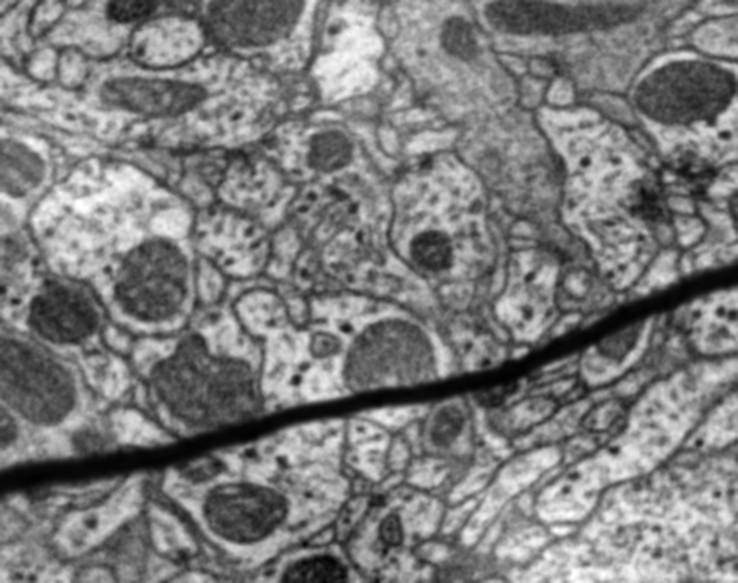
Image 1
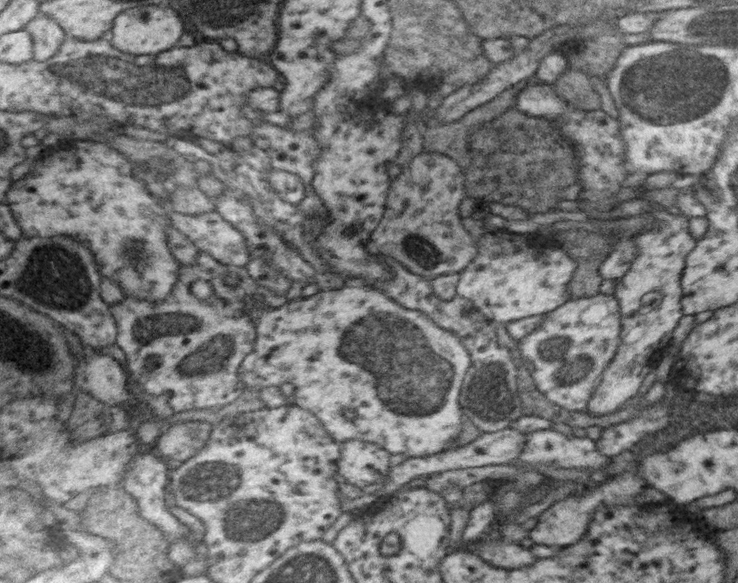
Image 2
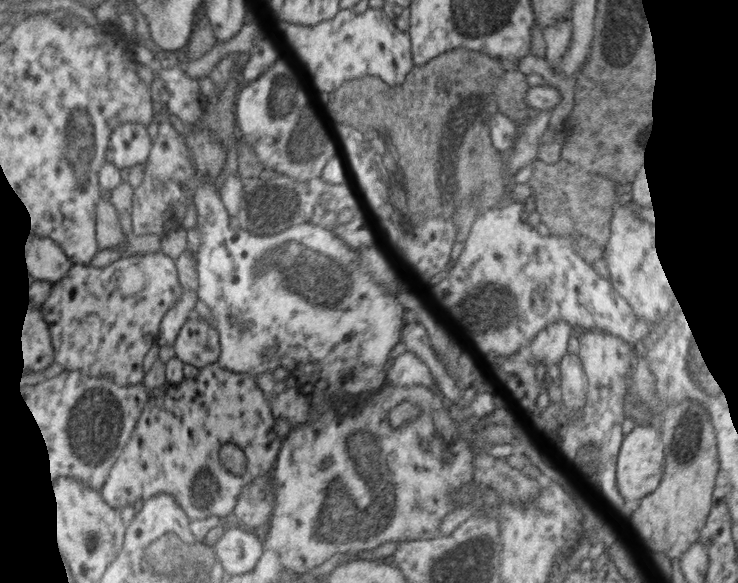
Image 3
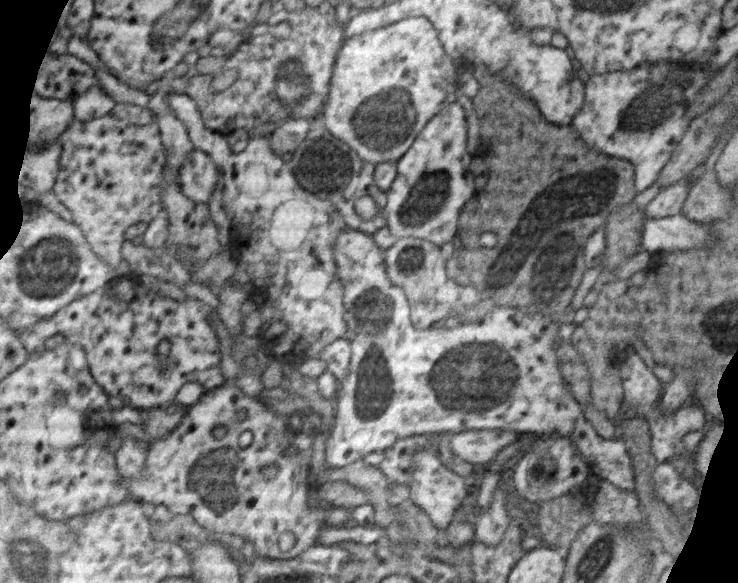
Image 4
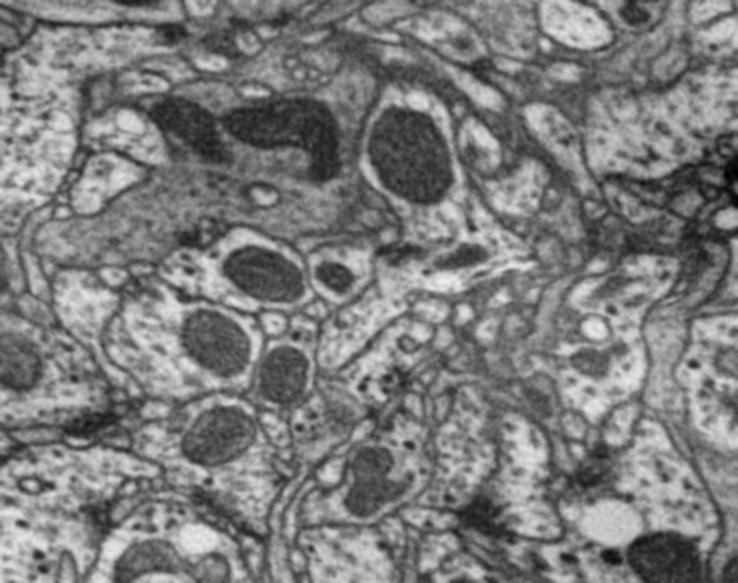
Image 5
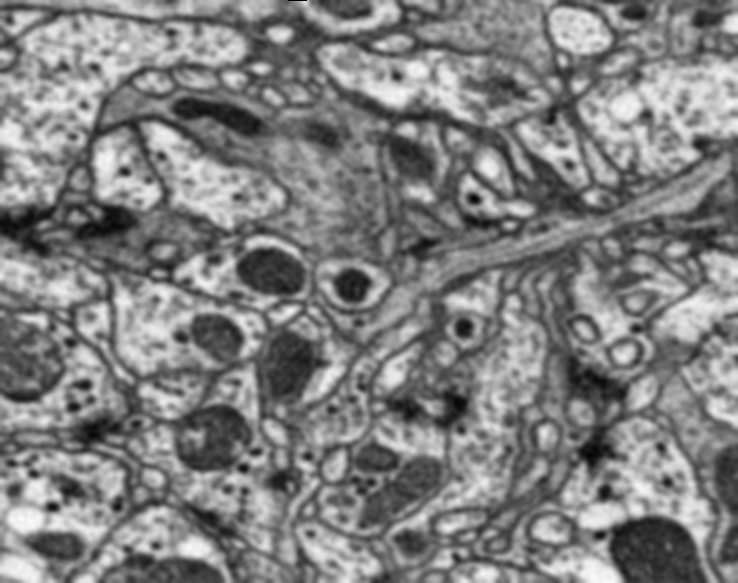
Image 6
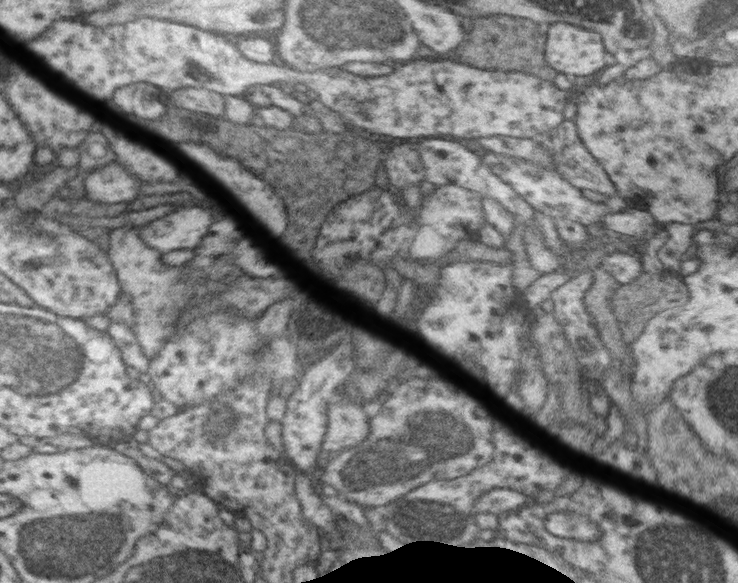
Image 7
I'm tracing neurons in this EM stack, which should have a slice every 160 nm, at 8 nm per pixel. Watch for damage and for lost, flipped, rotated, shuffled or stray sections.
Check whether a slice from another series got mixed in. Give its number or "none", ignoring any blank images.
none

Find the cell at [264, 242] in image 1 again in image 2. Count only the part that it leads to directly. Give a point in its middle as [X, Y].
[215, 235]

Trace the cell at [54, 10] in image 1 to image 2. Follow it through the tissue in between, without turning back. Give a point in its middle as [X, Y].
[19, 13]

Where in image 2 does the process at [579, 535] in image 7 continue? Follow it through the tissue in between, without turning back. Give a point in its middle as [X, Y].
[266, 483]

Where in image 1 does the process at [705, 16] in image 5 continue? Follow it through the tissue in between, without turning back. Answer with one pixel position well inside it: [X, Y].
[74, 64]

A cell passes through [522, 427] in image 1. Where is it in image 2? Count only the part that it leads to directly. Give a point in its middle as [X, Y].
[505, 446]

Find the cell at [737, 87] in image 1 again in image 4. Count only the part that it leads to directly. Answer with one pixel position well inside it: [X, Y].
[639, 116]

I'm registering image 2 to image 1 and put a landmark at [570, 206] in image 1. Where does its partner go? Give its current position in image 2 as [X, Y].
[574, 202]

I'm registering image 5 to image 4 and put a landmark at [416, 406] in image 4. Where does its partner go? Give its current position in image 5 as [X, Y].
[458, 207]

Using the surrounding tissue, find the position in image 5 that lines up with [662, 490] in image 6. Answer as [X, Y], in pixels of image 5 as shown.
[673, 495]

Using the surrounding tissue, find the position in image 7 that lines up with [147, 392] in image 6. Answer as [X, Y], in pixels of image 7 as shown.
[153, 381]

